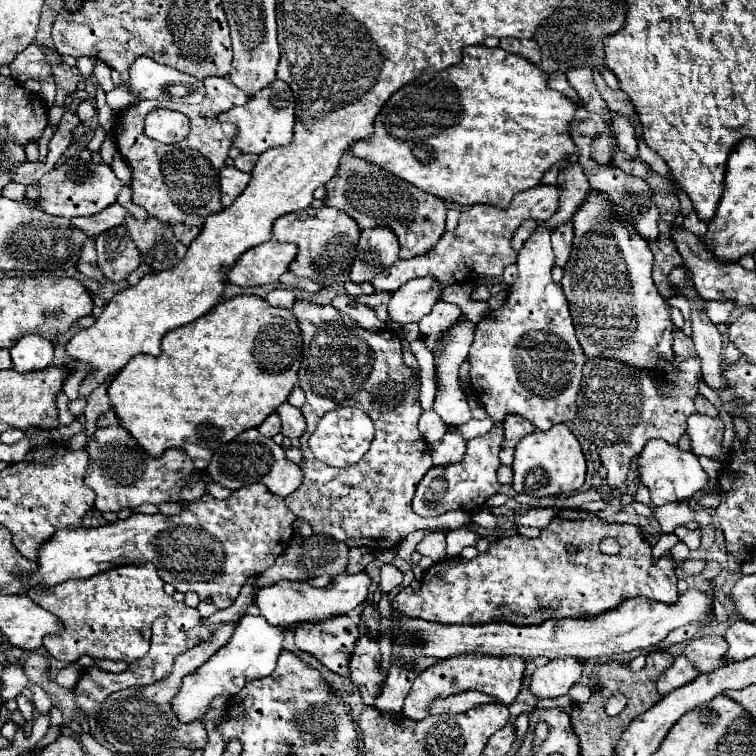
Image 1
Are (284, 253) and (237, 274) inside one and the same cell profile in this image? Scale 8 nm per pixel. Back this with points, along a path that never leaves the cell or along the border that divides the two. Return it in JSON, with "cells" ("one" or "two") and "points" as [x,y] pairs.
{"cells":"one","points":[[257,272]]}

